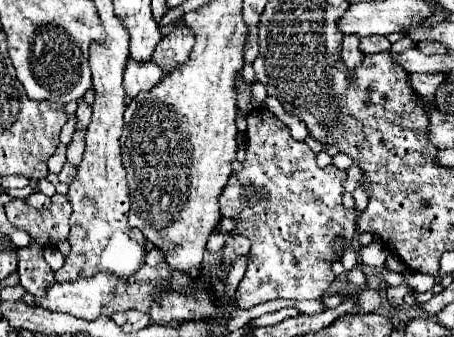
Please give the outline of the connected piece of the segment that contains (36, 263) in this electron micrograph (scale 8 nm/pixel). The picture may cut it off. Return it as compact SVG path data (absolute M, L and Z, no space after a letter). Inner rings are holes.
M30 240L30 246L18 248L18 274L20 284L26 292L34 296L46 296L46 288L56 284L54 272L42 256L42 246L36 240Z

